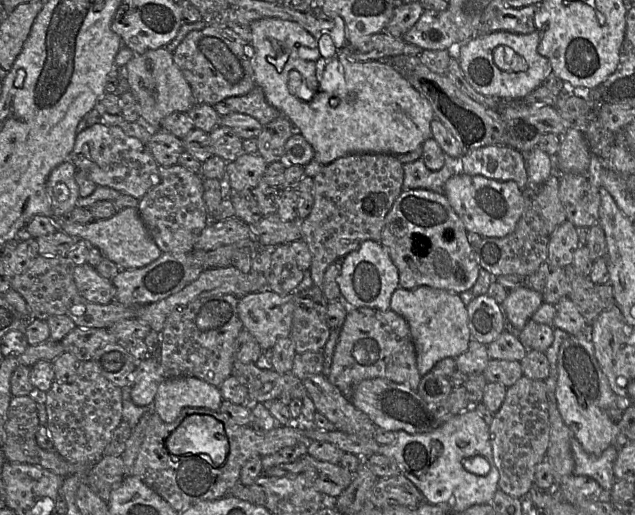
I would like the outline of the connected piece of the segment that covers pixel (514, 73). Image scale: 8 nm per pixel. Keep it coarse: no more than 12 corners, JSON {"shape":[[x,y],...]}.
{"shape":[[498,31],[460,45],[477,92],[522,99],[552,72],[541,34]]}

